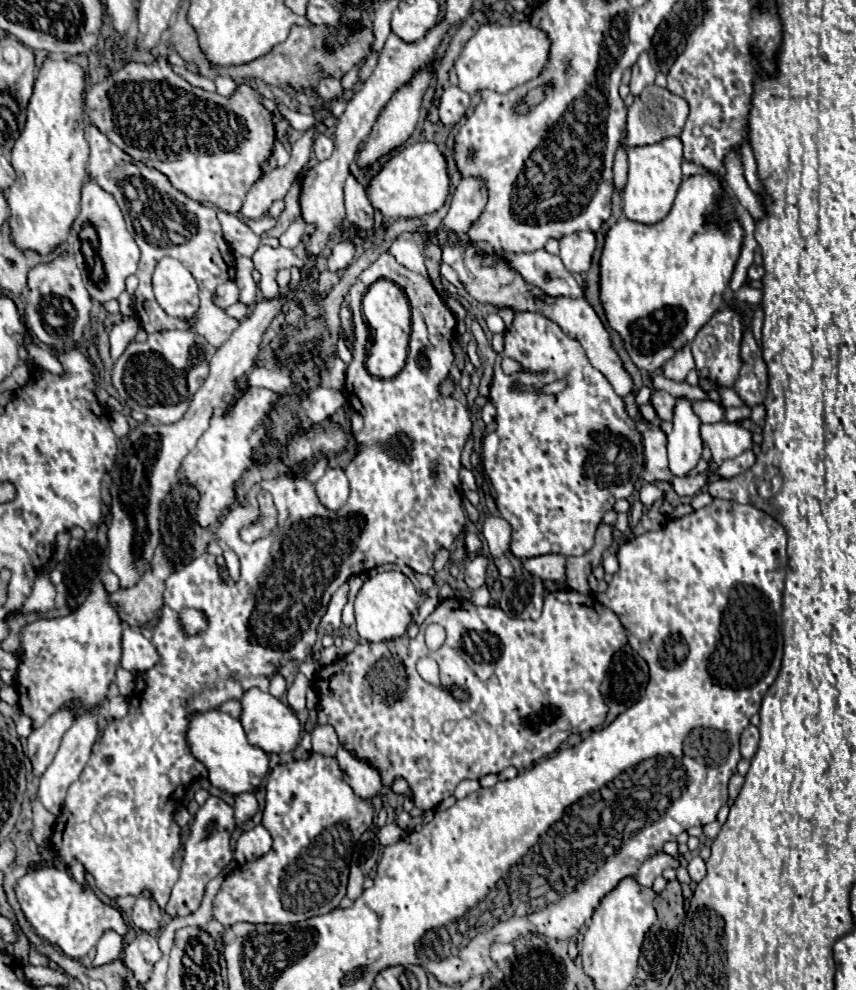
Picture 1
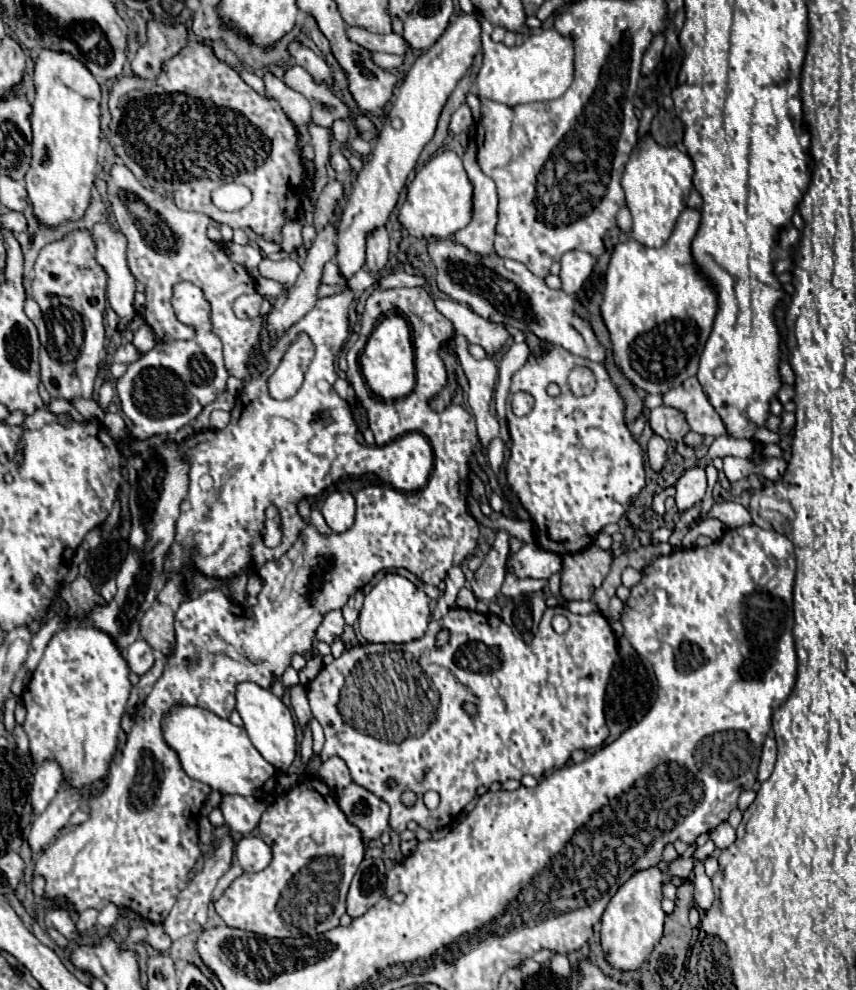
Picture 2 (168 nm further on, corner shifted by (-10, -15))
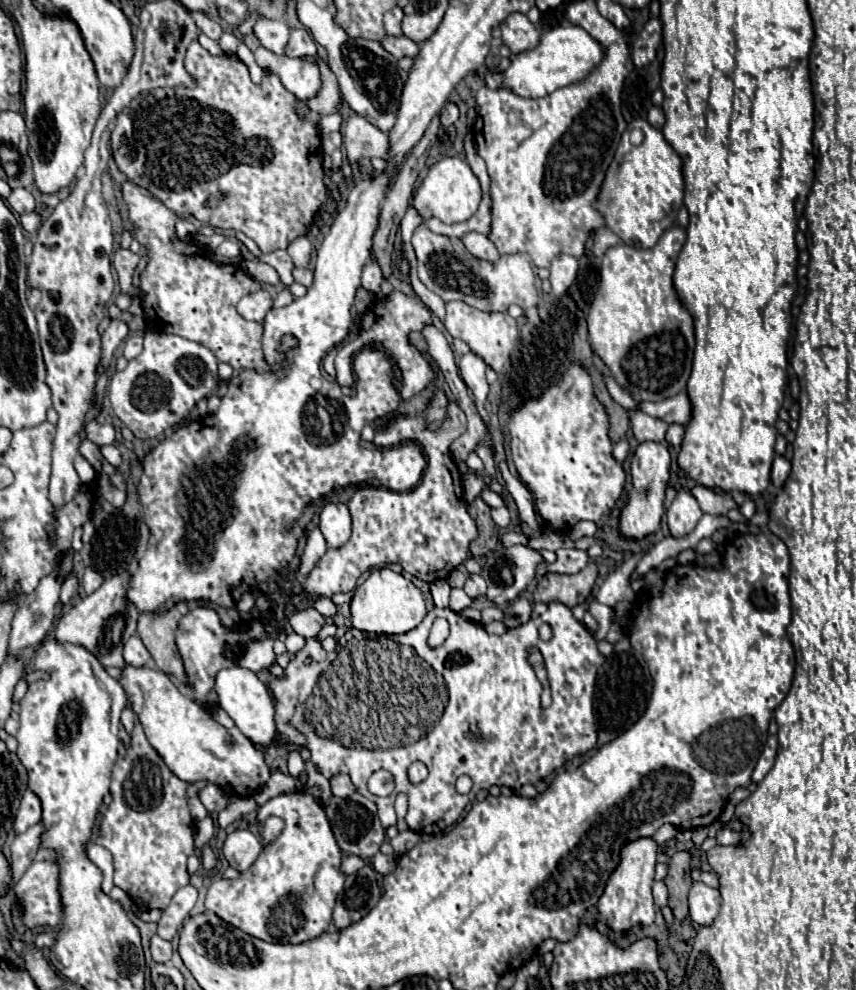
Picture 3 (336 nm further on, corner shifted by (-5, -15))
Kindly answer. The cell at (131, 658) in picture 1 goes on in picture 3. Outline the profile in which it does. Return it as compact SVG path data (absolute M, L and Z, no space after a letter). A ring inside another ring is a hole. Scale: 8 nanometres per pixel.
M133 635L127 643L125 643L125 649L123 649L123 659L133 665L133 667L143 667L145 661L149 659L149 651L147 647L141 643L141 639L137 635Z

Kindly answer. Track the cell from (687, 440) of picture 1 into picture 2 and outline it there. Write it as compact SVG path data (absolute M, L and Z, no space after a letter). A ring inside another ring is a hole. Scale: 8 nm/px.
M700 467L686 469L676 483L676 505L680 513L686 513L692 505L700 503L706 493L706 473Z

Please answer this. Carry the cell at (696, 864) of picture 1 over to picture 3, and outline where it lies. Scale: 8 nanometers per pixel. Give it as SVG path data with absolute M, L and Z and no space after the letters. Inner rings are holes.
M693 883L689 891L689 915L699 925L709 925L719 915L721 895L705 883Z

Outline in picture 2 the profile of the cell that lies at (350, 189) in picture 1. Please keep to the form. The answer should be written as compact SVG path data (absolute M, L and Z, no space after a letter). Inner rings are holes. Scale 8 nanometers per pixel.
M384 227L374 229L366 241L366 269L380 273L388 263L388 233Z

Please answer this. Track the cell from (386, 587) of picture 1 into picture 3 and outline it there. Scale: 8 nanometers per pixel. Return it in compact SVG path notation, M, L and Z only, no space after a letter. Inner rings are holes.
M383 567L375 569L369 579L355 589L351 599L351 623L359 631L383 633L383 635L401 635L415 629L425 617L425 599L423 593L407 581L403 575Z

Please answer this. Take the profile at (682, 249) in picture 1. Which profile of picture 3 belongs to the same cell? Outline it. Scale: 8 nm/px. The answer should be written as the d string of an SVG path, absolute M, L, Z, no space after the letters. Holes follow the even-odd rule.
M673 225L653 249L619 243L607 249L602 258L599 291L587 315L589 341L615 381L637 401L661 401L673 397L687 387L691 375L695 349L693 317L671 281L685 239L685 227Z

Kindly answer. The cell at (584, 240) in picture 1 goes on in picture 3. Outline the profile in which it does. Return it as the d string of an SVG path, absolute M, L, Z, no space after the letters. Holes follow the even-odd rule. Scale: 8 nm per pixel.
M559 255L553 259L549 271L551 271L551 289L553 289L553 295L561 297L575 281L577 277L577 269L579 269L579 261L571 255Z

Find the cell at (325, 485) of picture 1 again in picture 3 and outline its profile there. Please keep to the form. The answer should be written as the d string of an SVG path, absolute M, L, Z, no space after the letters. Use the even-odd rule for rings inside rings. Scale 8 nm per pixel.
M327 503L319 517L319 529L327 541L327 547L341 547L349 541L351 515L345 503Z

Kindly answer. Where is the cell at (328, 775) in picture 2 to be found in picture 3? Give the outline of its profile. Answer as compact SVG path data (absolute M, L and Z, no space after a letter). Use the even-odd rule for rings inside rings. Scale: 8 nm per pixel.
M345 773L333 775L333 777L329 779L329 783L331 783L333 795L337 795L337 797L349 797L349 795L355 791L355 787L353 787L349 775L345 775Z

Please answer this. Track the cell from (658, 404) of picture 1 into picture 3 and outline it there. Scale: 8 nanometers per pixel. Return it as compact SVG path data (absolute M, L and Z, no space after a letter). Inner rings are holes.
M643 411L631 413L631 427L639 441L663 441L669 429L669 423L657 417L651 417Z

